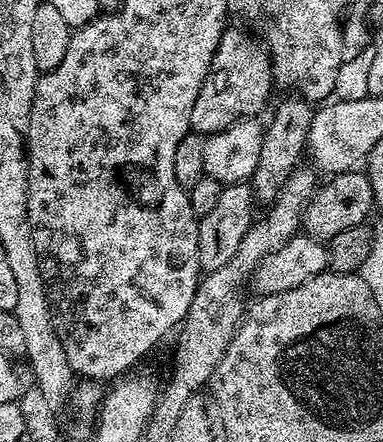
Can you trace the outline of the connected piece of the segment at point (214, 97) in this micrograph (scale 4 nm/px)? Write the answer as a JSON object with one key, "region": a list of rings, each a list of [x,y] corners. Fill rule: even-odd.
{"region":[[[227,28],[220,38],[219,49],[216,50],[214,66],[208,72],[208,83],[198,93],[198,101],[194,101],[194,109],[190,120],[191,126],[201,136],[215,135],[217,131],[225,131],[233,127],[249,114],[253,107],[260,111],[268,103],[268,94],[274,91],[272,62],[269,52],[262,48],[248,35],[238,29]]]}

